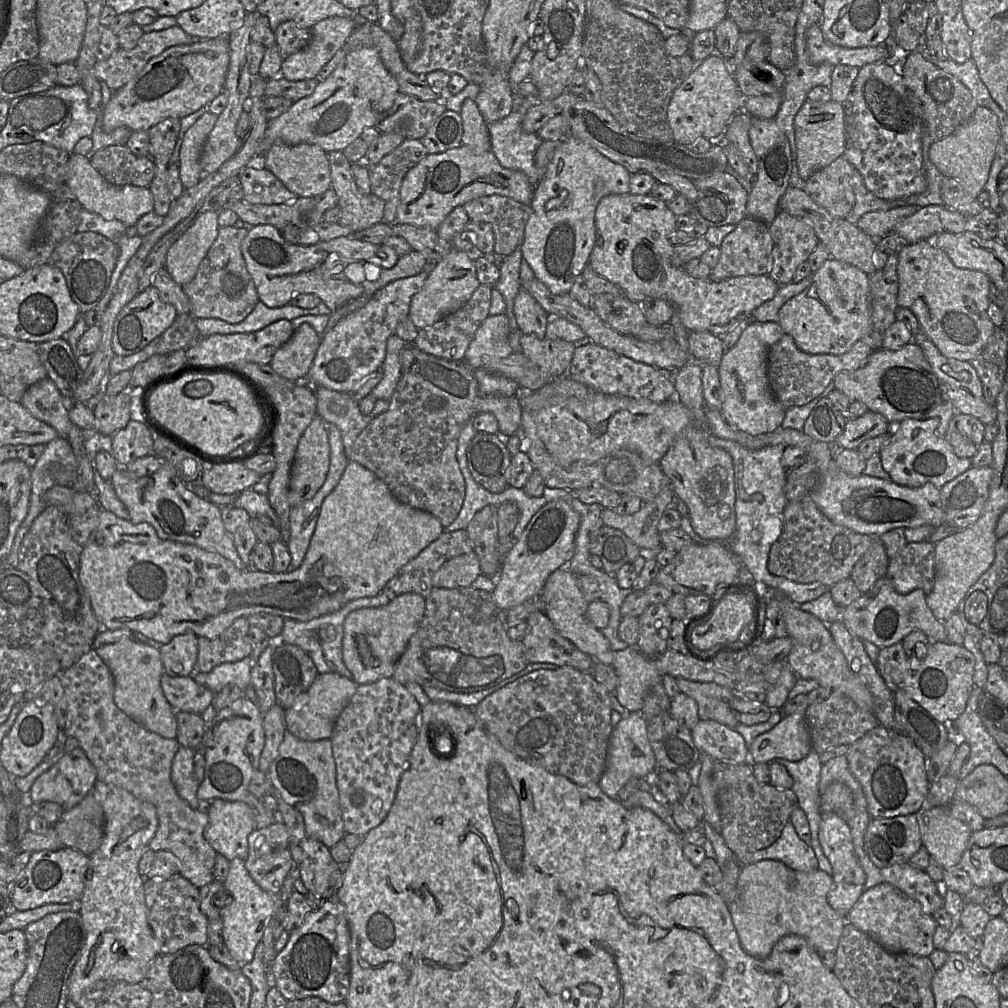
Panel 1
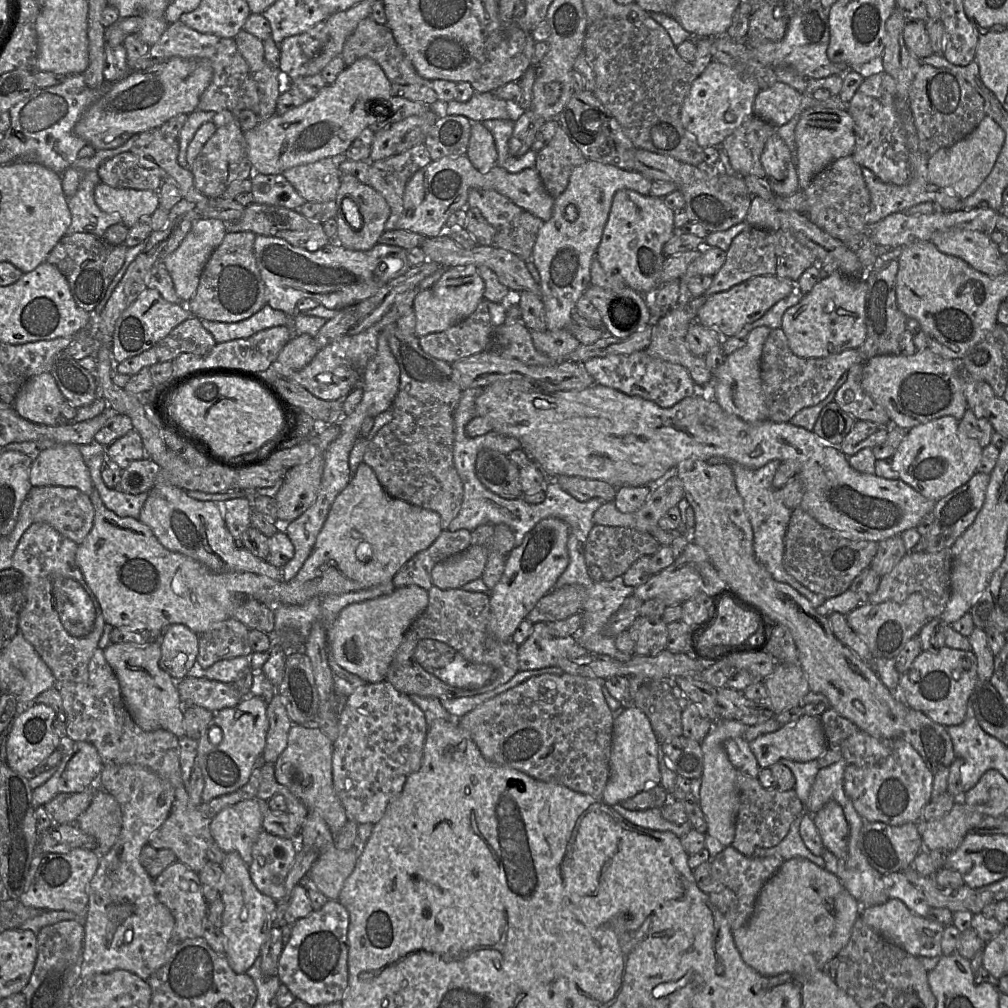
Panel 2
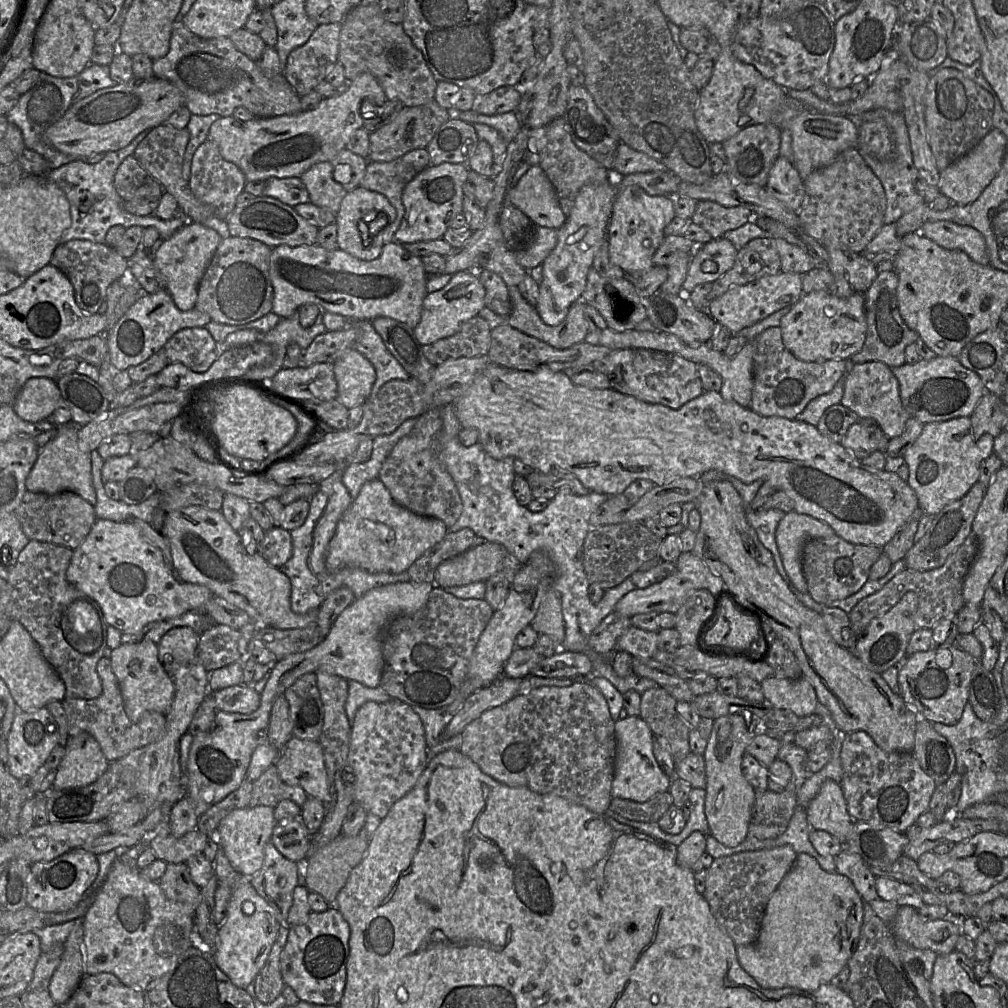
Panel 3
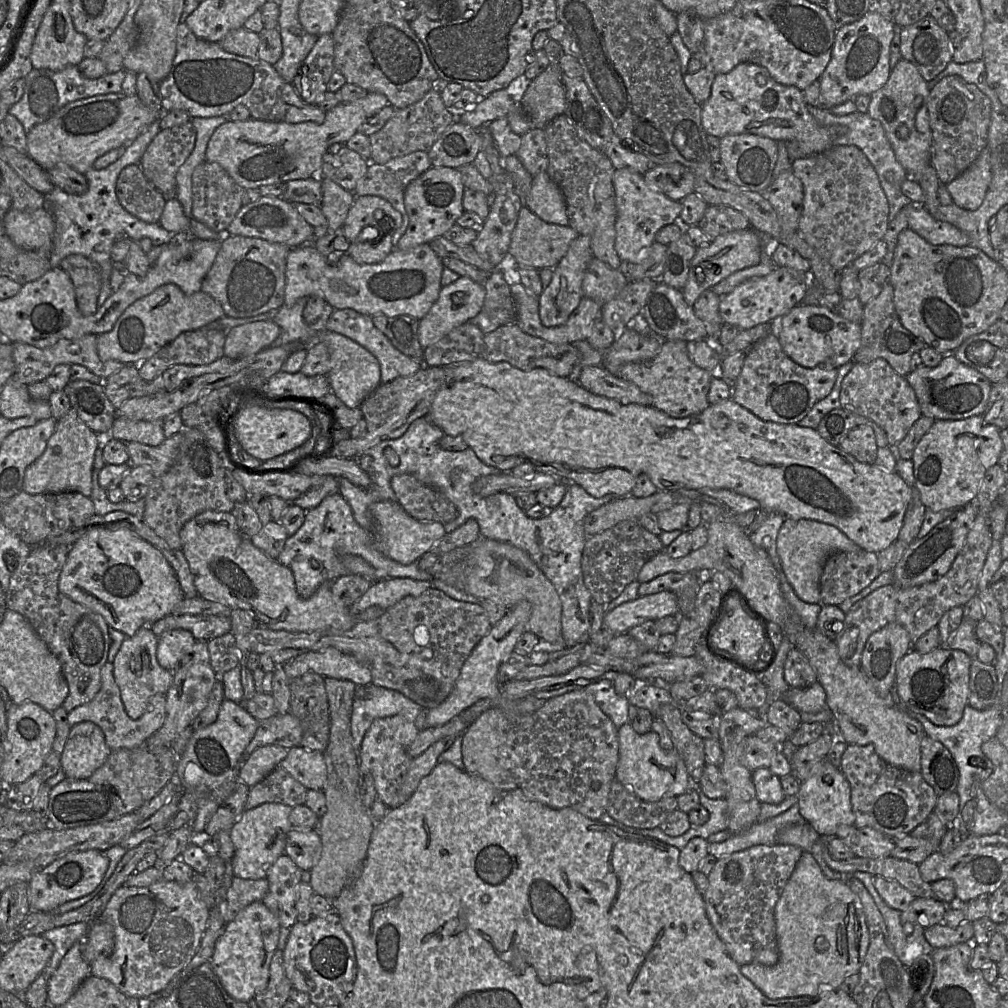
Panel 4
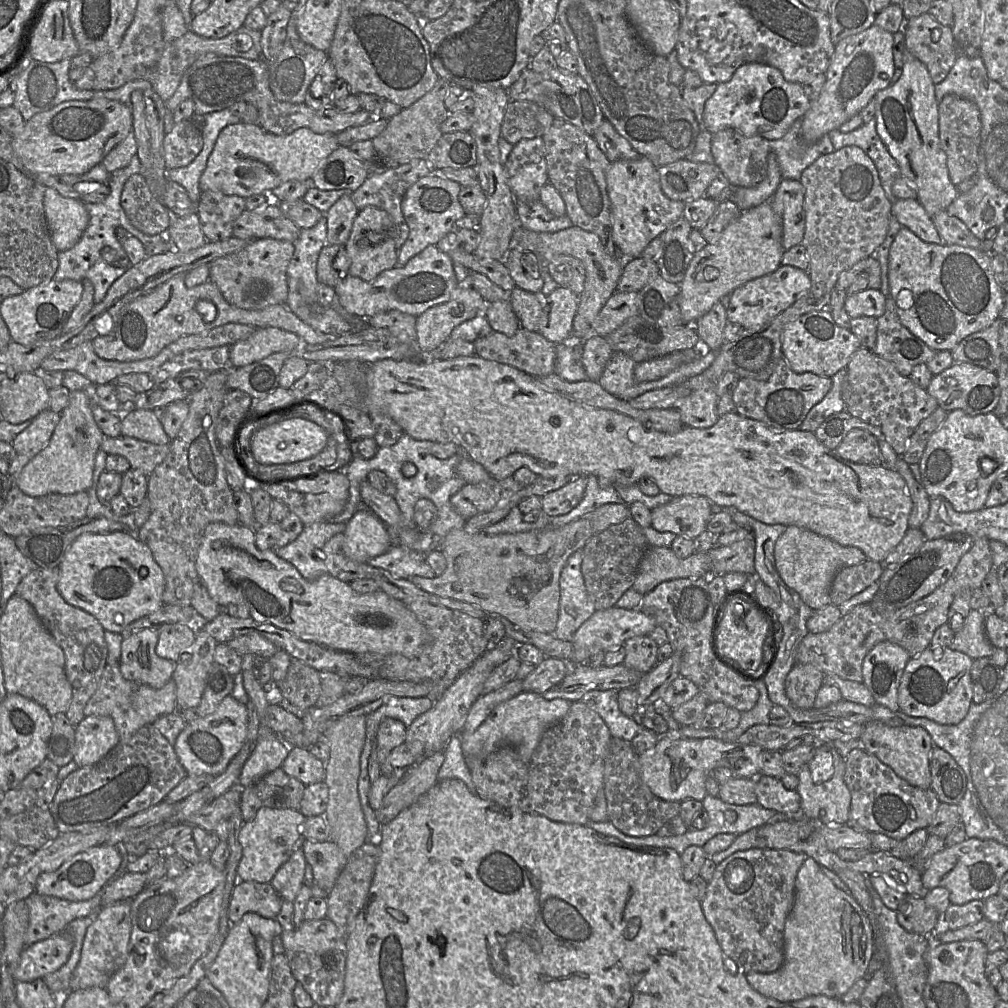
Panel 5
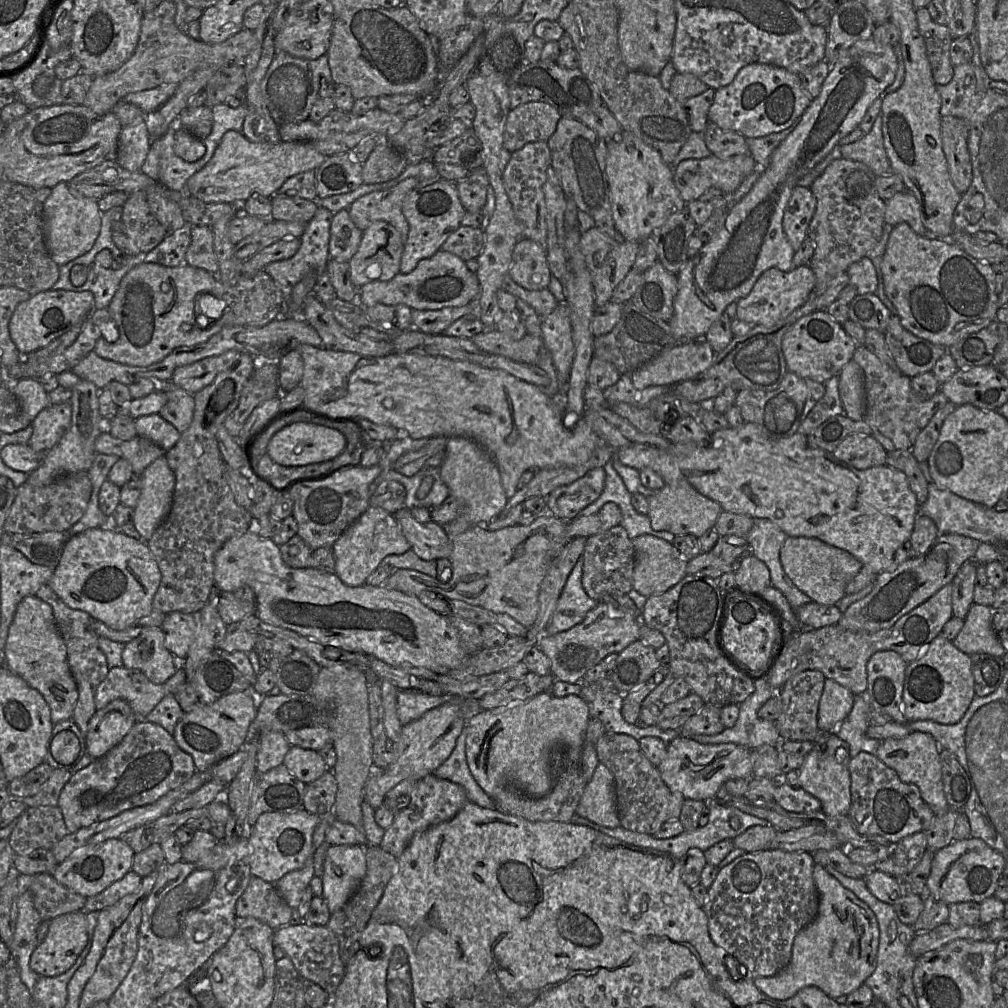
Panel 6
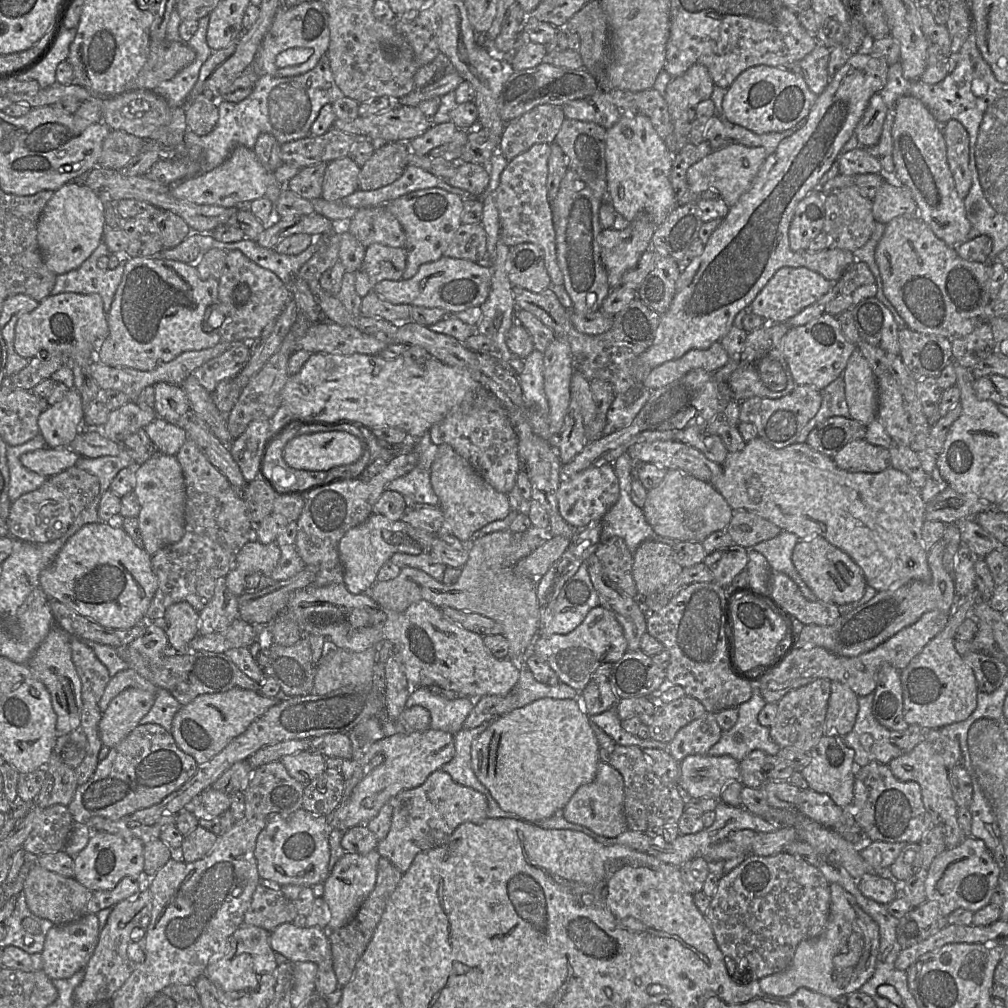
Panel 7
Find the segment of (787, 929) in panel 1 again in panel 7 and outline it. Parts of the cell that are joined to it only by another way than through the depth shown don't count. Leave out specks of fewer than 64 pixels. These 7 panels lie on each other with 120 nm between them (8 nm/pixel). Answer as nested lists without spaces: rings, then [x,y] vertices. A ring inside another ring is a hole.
[[[830,883],[830,914],[823,933],[800,942],[788,967],[758,980],[769,996],[788,997],[805,987],[831,999],[848,996],[874,975],[880,934],[878,924],[858,905],[856,898],[839,884]]]

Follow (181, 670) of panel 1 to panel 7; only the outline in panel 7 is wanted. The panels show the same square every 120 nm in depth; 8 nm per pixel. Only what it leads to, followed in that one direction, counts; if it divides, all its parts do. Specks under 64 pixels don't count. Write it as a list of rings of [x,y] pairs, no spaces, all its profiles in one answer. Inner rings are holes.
[[[186,601],[171,605],[161,622],[168,636],[170,649],[174,653],[186,652],[189,644],[199,635],[200,613]]]

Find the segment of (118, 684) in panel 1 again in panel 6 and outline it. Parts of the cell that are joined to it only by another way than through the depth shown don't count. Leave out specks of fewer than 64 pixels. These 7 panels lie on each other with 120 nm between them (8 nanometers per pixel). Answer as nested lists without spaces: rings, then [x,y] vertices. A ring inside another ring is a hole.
[[[162,627],[147,628],[126,643],[122,659],[124,667],[140,670],[155,684],[167,682],[177,671],[174,655],[165,646]]]

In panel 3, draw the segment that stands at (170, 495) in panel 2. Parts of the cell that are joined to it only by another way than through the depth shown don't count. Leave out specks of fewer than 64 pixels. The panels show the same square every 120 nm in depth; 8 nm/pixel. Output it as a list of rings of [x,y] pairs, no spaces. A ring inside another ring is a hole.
[[[193,505],[172,511],[165,516],[160,532],[170,545],[173,571],[181,581],[206,586],[214,596],[223,598],[246,611],[258,628],[295,629],[305,628],[316,623],[318,609],[309,610],[304,614],[297,614],[292,611],[289,577],[280,568],[271,566],[259,552],[248,554],[241,536],[231,527],[221,510]]]

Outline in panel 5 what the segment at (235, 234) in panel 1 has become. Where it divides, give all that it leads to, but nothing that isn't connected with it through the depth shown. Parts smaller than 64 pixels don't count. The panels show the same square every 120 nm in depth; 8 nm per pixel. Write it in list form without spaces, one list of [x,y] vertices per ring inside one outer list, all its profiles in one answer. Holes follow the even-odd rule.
[[[260,238],[251,240],[241,251],[214,260],[210,264],[209,280],[232,306],[245,310],[262,310],[276,304],[286,304],[288,296],[287,266],[294,244],[286,240]]]

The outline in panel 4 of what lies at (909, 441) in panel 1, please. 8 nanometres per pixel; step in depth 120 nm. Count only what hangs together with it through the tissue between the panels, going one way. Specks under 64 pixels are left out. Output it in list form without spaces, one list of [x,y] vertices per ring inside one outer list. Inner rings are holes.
[[[982,415],[961,420],[936,420],[916,446],[912,461],[914,465],[914,486],[919,490],[926,509],[933,512],[958,510],[976,500],[986,471],[999,462],[1003,451],[1001,429],[984,422]]]

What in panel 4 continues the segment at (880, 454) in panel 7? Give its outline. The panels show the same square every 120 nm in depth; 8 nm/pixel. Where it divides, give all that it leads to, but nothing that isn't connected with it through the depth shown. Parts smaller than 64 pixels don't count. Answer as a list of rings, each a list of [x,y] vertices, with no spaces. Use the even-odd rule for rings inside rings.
[[[862,425],[851,429],[838,447],[859,462],[875,464],[878,445],[870,426]]]

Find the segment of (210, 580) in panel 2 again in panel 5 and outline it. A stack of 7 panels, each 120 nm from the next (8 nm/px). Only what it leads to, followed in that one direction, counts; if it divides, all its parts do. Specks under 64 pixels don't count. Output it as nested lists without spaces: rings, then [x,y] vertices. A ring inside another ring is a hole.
[[[128,530],[81,534],[59,568],[57,589],[64,600],[92,614],[107,631],[122,633],[127,626],[164,605],[162,568],[151,549]]]

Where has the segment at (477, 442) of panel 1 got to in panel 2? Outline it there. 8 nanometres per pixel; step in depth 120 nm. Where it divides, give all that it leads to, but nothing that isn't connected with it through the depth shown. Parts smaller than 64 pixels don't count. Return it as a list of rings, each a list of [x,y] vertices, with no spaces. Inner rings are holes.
[[[493,449],[479,451],[475,473],[480,482],[491,492],[505,499],[517,499],[523,495],[519,481],[519,467],[508,456]]]

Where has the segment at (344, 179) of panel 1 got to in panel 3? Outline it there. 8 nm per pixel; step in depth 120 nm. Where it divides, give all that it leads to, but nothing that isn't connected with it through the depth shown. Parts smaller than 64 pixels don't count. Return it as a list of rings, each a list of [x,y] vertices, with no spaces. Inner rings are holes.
[[[361,186],[347,192],[346,196],[341,201],[339,211],[336,214],[336,225],[338,227],[337,244],[339,249],[363,261],[372,261],[377,259],[381,255],[383,247],[395,239],[394,235],[401,224],[401,220],[395,220],[396,216],[395,208],[383,194],[367,190]],[[375,211],[385,213],[388,217],[389,223],[384,229],[370,236],[371,241],[365,241],[364,245],[359,223],[364,220],[368,226],[369,232],[371,229],[371,219],[369,214]]]

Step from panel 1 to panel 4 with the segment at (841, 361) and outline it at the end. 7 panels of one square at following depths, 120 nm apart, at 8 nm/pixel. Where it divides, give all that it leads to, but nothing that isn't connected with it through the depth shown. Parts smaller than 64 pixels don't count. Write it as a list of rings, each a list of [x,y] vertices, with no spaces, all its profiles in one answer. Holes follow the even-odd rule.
[[[769,333],[747,350],[740,375],[732,385],[731,398],[763,421],[797,424],[818,401],[830,394],[837,372],[838,368],[832,366],[805,368],[798,365],[785,354],[778,337],[774,333]]]

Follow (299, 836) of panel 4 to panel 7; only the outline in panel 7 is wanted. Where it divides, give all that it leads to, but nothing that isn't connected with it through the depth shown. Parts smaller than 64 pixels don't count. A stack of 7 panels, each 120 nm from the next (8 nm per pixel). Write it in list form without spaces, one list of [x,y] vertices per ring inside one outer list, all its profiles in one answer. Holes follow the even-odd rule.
[[[376,850],[365,855],[346,852],[335,864],[326,880],[323,882],[323,899],[330,911],[328,932],[347,925],[356,915],[360,906],[375,887],[377,879],[377,865],[381,858]]]

